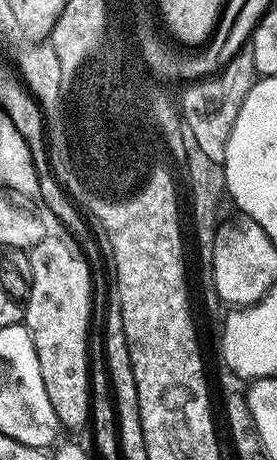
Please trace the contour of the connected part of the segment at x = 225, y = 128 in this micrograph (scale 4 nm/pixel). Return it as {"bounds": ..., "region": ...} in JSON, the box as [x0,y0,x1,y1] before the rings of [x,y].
{"bounds":[179,48,258,163],"region":[[[242,48],[217,73],[190,81],[181,98],[179,96],[181,118],[191,128],[200,151],[208,159],[224,163],[227,156],[227,140],[231,136],[235,116],[239,116],[239,108],[243,108],[243,100],[247,100],[247,92],[251,92],[258,77],[252,49]]]}

